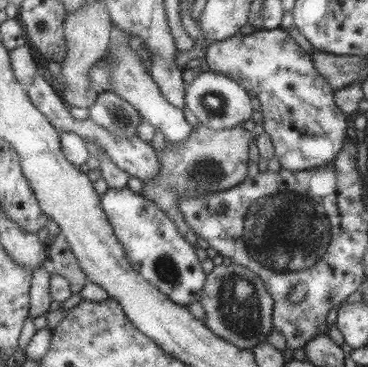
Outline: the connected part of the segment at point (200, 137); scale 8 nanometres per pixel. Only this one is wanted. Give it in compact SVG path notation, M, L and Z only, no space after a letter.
M199 123L192 127L190 135L174 145L164 141L163 151L156 151L160 172L150 182L142 182L140 195L154 202L174 222L180 235L190 245L196 246L198 238L190 229L182 213L178 211L178 196L203 196L212 192L224 191L244 182L247 177L249 144L255 136L240 126L223 130L212 130Z

